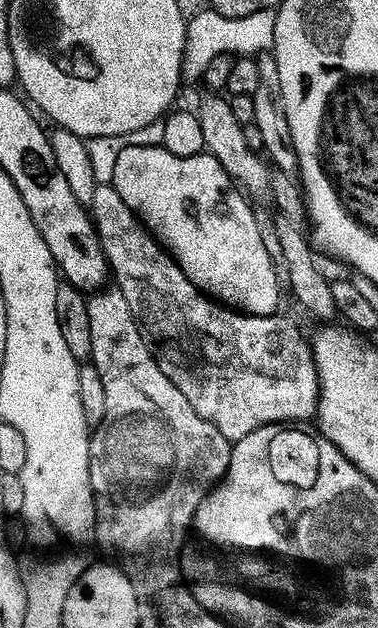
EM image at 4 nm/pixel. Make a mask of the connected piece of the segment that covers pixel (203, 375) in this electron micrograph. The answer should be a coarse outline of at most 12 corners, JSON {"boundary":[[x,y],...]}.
{"boundary":[[114,186],[89,203],[161,372],[221,432],[310,419],[308,339],[200,292]]}

